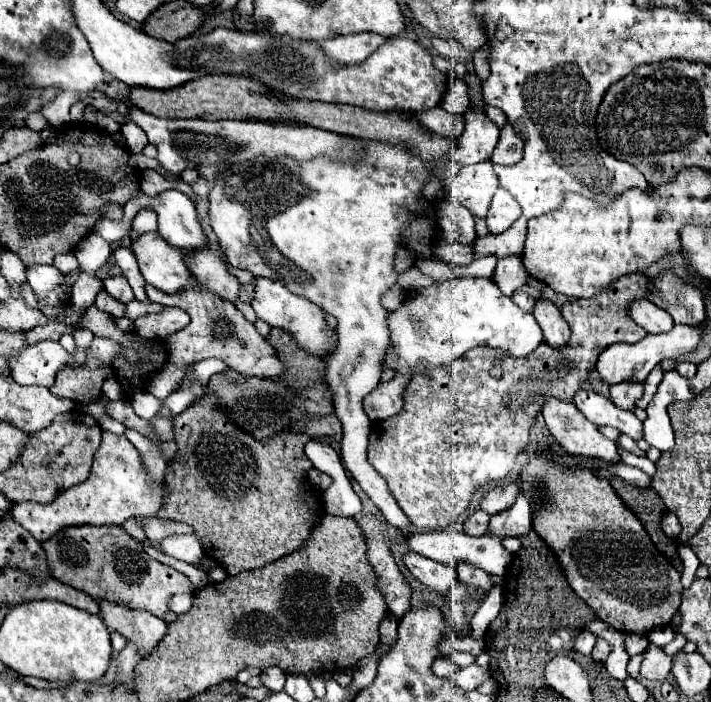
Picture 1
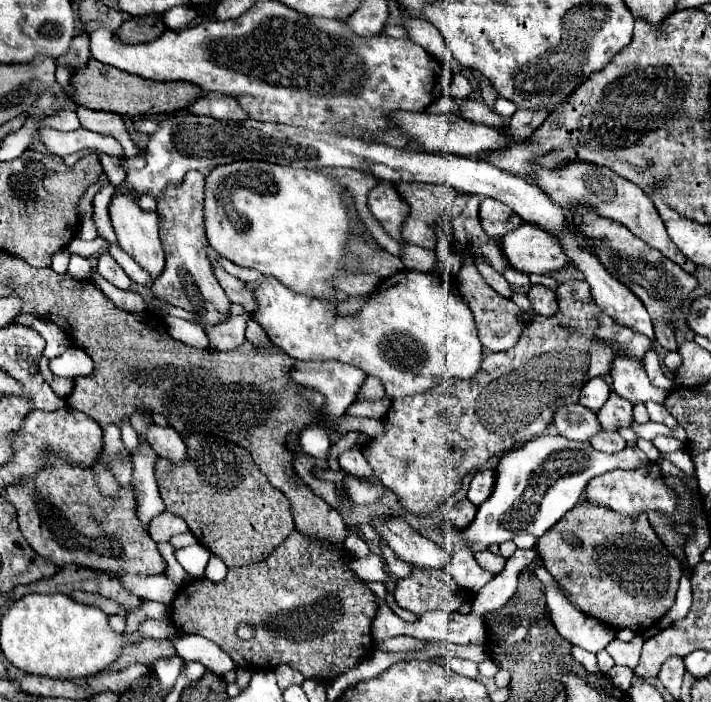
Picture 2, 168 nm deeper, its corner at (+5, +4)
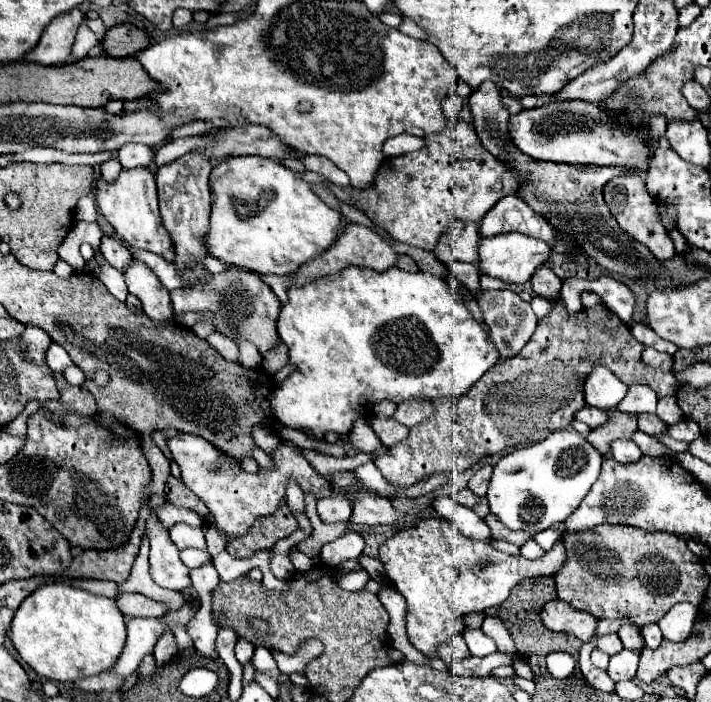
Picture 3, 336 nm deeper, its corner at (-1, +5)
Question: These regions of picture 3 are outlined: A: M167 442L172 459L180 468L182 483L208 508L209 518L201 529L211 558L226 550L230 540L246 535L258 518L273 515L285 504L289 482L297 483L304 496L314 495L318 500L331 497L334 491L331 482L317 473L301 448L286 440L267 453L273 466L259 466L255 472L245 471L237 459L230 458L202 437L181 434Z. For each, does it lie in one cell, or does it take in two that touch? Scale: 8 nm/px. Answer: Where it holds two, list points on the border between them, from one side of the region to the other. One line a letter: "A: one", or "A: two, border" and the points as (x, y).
A: one

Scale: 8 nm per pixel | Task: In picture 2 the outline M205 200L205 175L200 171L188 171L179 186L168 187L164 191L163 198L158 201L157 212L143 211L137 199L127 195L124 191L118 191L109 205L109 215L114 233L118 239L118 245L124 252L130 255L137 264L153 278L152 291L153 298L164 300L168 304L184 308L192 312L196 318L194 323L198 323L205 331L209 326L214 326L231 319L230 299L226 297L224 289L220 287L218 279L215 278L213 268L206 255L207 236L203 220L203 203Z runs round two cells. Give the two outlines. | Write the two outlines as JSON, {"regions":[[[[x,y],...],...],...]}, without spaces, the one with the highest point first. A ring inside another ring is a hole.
{"regions":[[[[188,171],[179,186],[168,187],[164,191],[163,198],[158,201],[157,213],[159,217],[159,234],[162,247],[165,253],[165,268],[158,278],[153,279],[150,290],[153,298],[164,300],[168,304],[184,308],[192,312],[196,318],[194,323],[198,323],[205,331],[209,326],[214,326],[231,319],[230,299],[226,297],[224,289],[220,287],[218,279],[215,278],[213,268],[206,255],[207,236],[203,220],[203,203],[205,200],[205,175],[200,171]]],[[[118,191],[109,205],[110,220],[119,247],[127,252],[150,278],[155,279],[165,268],[165,253],[159,234],[159,217],[157,212],[143,211],[136,201],[137,199],[127,195],[124,191]]]]}

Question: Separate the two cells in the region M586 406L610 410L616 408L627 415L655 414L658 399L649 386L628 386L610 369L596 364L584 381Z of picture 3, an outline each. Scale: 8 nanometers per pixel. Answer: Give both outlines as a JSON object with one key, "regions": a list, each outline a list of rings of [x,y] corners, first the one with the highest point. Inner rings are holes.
{"regions":[[[[596,364],[584,381],[584,402],[586,406],[610,410],[622,401],[629,386],[602,364]]],[[[629,386],[627,395],[616,404],[616,410],[627,415],[655,414],[658,399],[649,386]]]]}

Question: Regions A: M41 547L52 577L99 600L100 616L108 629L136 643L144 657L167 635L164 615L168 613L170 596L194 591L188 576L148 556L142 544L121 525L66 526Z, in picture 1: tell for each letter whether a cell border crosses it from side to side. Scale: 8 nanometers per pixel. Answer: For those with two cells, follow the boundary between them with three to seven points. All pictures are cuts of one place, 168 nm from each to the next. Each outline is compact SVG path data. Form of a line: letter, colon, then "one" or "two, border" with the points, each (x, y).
A: two, border (99, 600), (107, 598), (136, 608), (146, 609), (163, 619)

